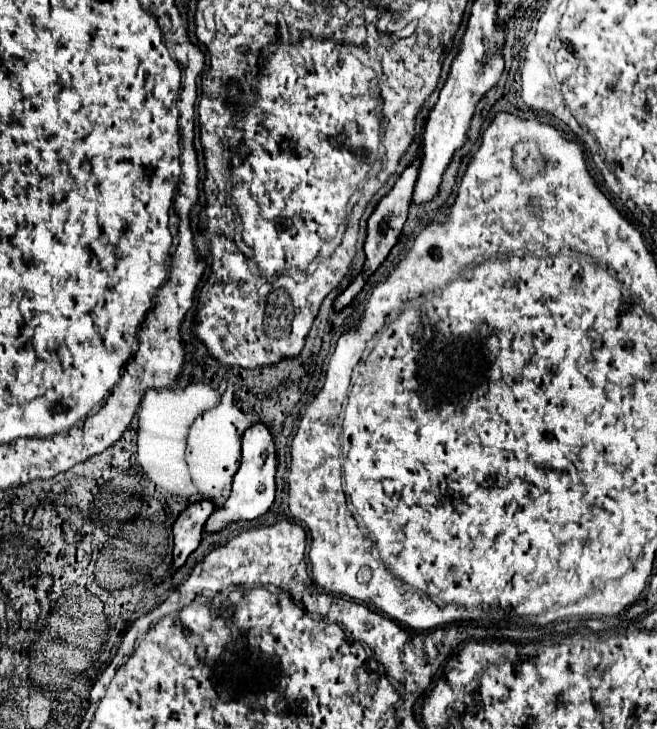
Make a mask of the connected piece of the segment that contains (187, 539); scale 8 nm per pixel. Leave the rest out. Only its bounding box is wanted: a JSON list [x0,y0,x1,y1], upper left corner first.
[170,500,214,574]

